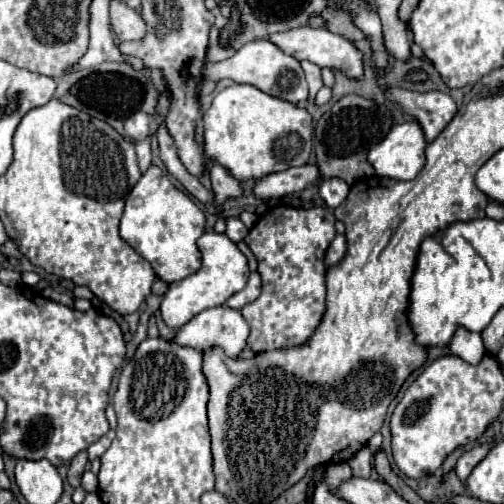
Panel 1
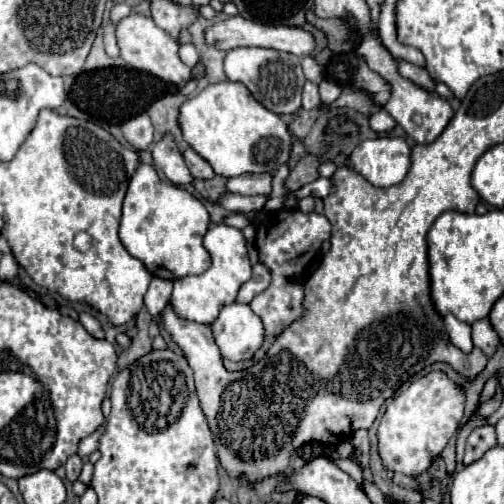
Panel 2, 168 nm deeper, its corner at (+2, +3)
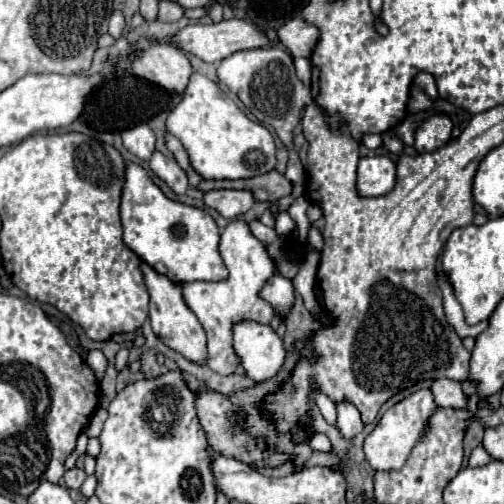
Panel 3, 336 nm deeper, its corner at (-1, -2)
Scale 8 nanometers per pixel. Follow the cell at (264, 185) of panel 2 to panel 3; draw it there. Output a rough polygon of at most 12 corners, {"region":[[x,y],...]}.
{"region":[[220,189],[202,201],[222,217],[234,219],[252,207],[244,191]]}

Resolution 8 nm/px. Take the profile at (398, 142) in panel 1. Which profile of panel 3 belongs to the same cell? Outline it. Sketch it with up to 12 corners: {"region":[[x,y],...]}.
{"region":[[364,157],[356,171],[360,197],[390,193],[396,165]]}

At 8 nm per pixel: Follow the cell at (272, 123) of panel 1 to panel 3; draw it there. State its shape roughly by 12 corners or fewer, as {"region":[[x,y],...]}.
{"region":[[194,73],[166,129],[204,179],[276,165],[270,131]]}

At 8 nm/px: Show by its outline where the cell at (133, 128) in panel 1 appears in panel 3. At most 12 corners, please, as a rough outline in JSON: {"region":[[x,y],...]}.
{"region":[[148,125],[122,133],[124,147],[142,161],[154,153],[154,133]]}

